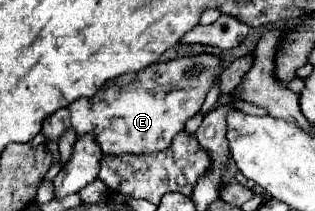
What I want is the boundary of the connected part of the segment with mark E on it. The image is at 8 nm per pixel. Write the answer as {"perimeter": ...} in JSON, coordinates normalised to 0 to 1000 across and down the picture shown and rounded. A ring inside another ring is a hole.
{"perimeter":[[[632,251],[492,299],[416,355],[378,355],[371,374],[340,384],[295,460],[257,460],[219,507],[156,545],[130,611],[143,687],[187,678],[194,640],[213,611],[232,611],[244,649],[295,640],[333,744],[524,716],[549,649],[587,611],[594,564],[625,545],[644,469],[702,346],[708,280],[695,261]]]}

